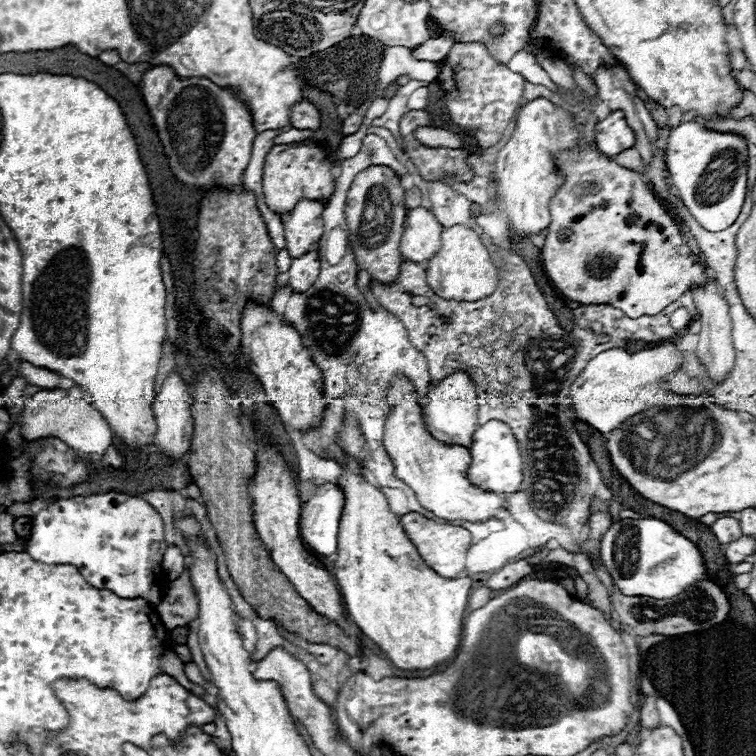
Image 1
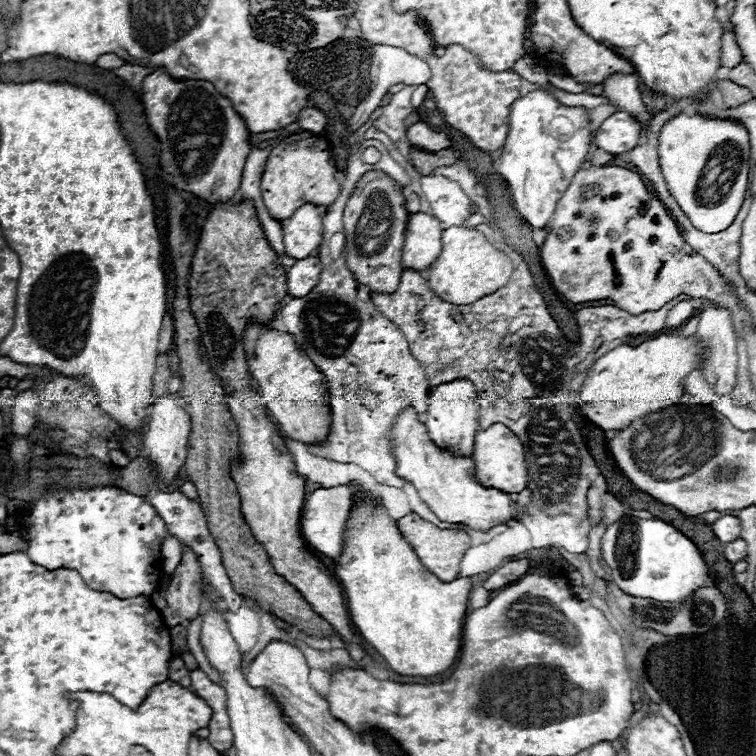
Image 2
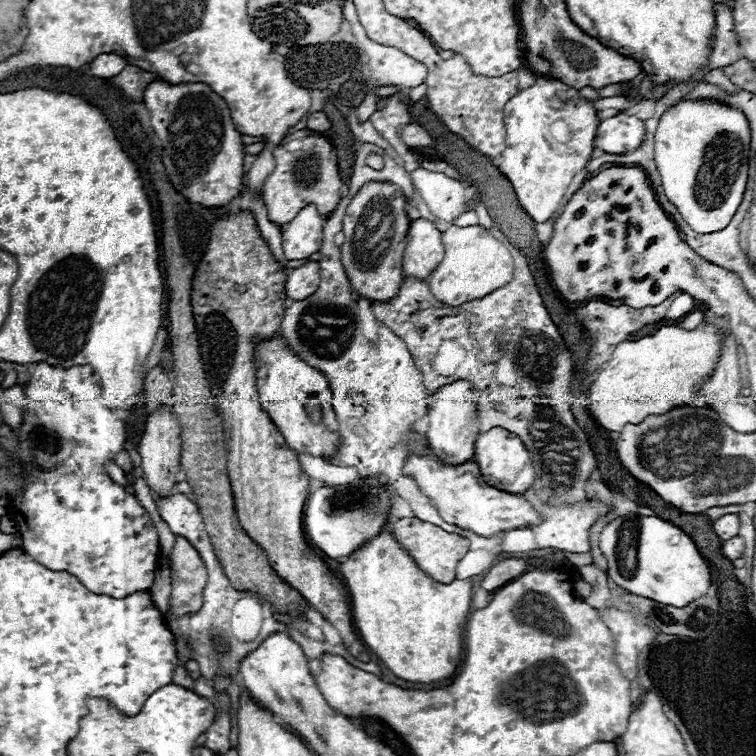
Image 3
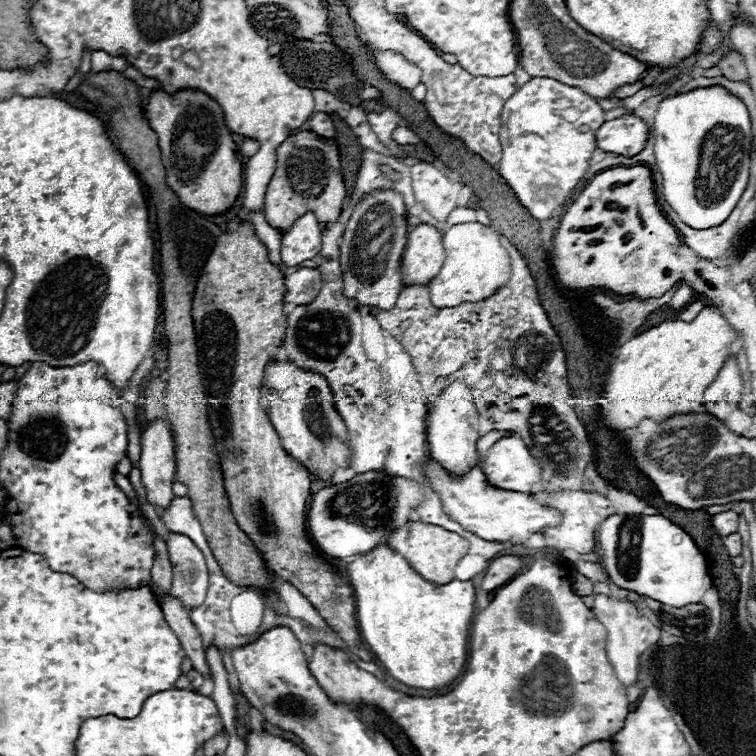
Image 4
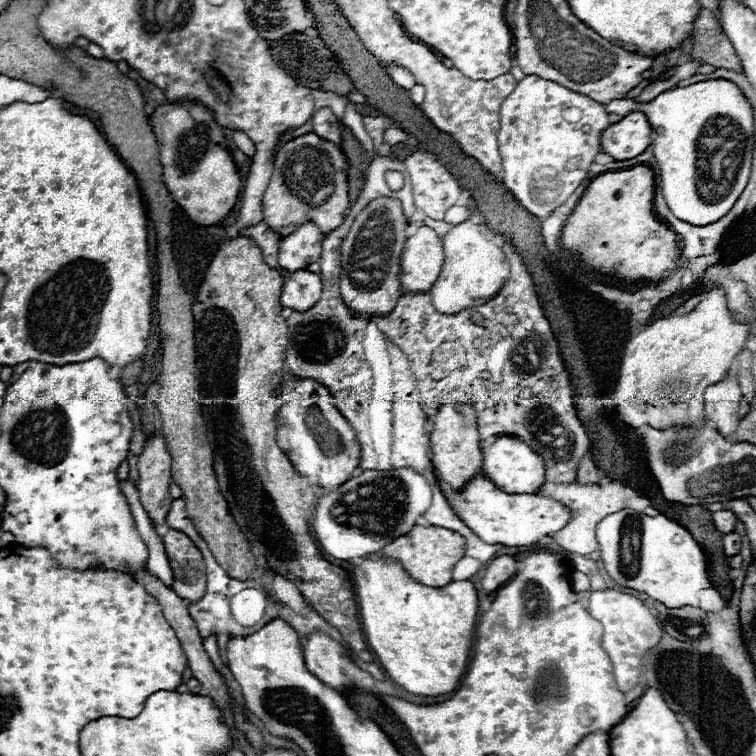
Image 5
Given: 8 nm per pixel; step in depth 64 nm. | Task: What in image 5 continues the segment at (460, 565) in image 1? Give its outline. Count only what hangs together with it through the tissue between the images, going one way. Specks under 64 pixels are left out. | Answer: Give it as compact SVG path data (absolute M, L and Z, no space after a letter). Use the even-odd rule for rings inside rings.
M416 524L410 534L400 536L392 544L388 544L382 550L382 556L394 558L412 580L416 580L424 586L442 588L452 582L452 568L464 556L464 552L466 552L466 540L458 532L438 528L438 526L424 528L424 526Z

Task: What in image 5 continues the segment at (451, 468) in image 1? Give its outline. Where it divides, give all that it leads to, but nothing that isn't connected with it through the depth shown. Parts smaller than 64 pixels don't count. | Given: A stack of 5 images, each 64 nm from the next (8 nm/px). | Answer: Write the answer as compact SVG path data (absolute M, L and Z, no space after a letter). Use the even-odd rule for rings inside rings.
M474 476L462 494L446 492L450 508L468 524L468 528L488 544L530 546L544 536L560 532L576 514L554 498L540 494L506 494L490 480Z

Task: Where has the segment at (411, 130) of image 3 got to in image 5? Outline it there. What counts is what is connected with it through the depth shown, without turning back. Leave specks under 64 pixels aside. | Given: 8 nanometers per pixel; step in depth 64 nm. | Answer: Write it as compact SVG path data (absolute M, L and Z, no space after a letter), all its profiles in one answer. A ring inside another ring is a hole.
M388 128L384 132L384 142L390 144L390 146L396 146L400 142L406 142L406 138L408 138L408 134L404 130L400 130L400 128Z

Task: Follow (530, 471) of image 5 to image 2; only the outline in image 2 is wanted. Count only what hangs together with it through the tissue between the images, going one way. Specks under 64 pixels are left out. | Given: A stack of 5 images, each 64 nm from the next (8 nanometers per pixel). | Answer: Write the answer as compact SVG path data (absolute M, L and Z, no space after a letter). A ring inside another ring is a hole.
M492 424L490 428L480 430L476 434L472 460L476 464L476 478L486 488L496 488L506 494L518 494L528 488L528 466L524 446L518 436L514 436L514 432L510 432L504 424Z

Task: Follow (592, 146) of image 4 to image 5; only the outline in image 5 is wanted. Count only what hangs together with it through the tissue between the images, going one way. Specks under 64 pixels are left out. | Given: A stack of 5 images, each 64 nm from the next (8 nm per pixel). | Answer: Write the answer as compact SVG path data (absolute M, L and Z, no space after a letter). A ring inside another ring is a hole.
M528 74L518 82L514 92L502 102L500 108L500 130L498 130L498 146L502 156L502 182L508 184L514 198L534 216L546 216L564 204L572 192L584 182L594 158L602 152L600 138L602 132L610 126L608 112L602 104L590 100L588 96L580 96L556 82L544 80L536 74ZM564 116L578 118L576 122L568 122Z

